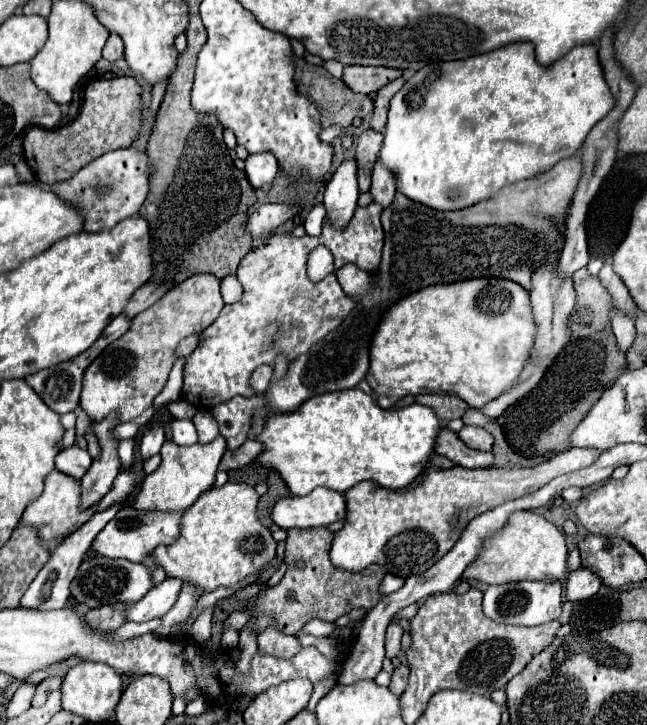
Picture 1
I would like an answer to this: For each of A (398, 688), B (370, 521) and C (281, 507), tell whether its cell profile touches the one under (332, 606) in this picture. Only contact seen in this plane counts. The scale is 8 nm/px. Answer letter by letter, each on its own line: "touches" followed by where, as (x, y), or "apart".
A: apart
B: touches (348, 570)
C: touches (307, 527)

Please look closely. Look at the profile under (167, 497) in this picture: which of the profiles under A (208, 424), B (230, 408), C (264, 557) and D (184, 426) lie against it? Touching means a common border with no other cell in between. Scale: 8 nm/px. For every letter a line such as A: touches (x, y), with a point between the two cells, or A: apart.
A: touches (208, 442)
B: touches (224, 439)
C: touches (199, 497)
D: touches (183, 445)

